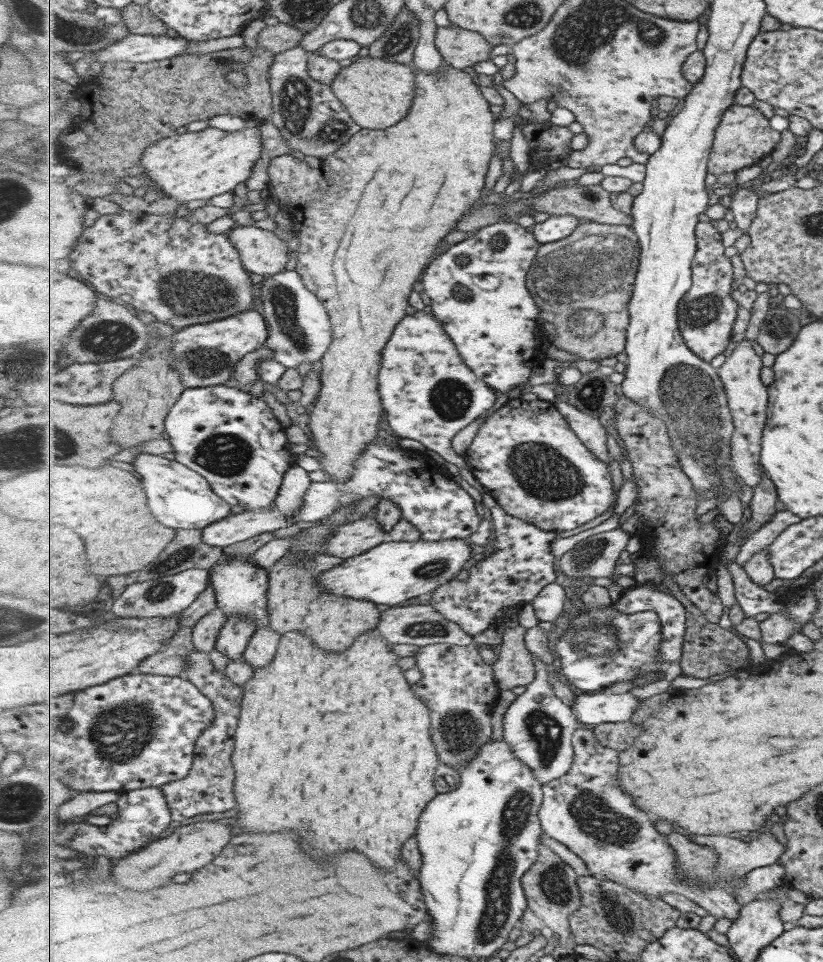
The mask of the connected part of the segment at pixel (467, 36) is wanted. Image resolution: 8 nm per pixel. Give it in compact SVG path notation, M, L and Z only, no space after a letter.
M457 26L439 27L435 40L448 64L468 71L473 65L489 60L493 50L493 45L481 33Z

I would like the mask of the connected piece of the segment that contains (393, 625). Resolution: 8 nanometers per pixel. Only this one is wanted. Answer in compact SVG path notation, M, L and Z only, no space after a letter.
M407 605L400 607L383 607L382 619L378 624L379 634L391 644L415 644L424 647L435 643L447 643L453 645L470 645L474 642L474 636L463 631L455 622L451 622L433 605Z

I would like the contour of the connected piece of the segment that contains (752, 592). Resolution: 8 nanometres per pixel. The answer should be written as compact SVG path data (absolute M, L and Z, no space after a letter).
M733 560L733 562L725 563L727 570L731 572L735 583L735 598L737 604L743 607L746 618L753 618L757 614L768 612L770 615L785 611L785 604L777 601L775 593L768 592L755 584L749 578L746 568L740 566Z

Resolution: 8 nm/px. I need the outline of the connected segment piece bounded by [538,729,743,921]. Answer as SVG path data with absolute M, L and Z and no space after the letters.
M593 729L574 733L574 750L574 766L569 773L543 786L544 802L538 816L542 821L544 834L567 844L567 848L585 862L590 874L595 877L625 885L647 898L661 898L667 892L681 894L706 909L716 919L737 920L741 916L743 905L737 903L729 890L711 886L703 880L699 882L691 878L683 868L679 868L679 854L673 846L669 846L667 836L659 834L653 826L653 820L645 812L635 810L633 798L619 788L619 751L601 744Z

